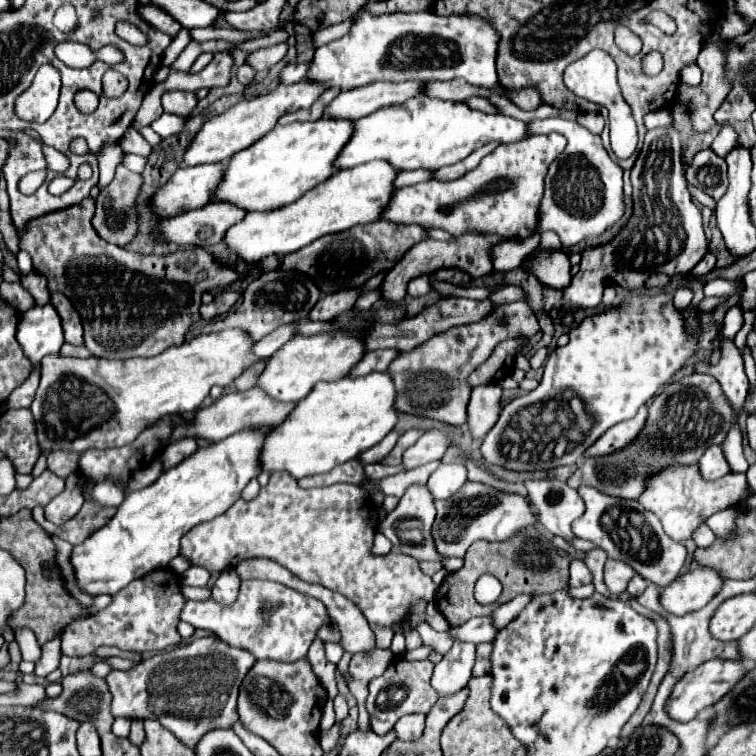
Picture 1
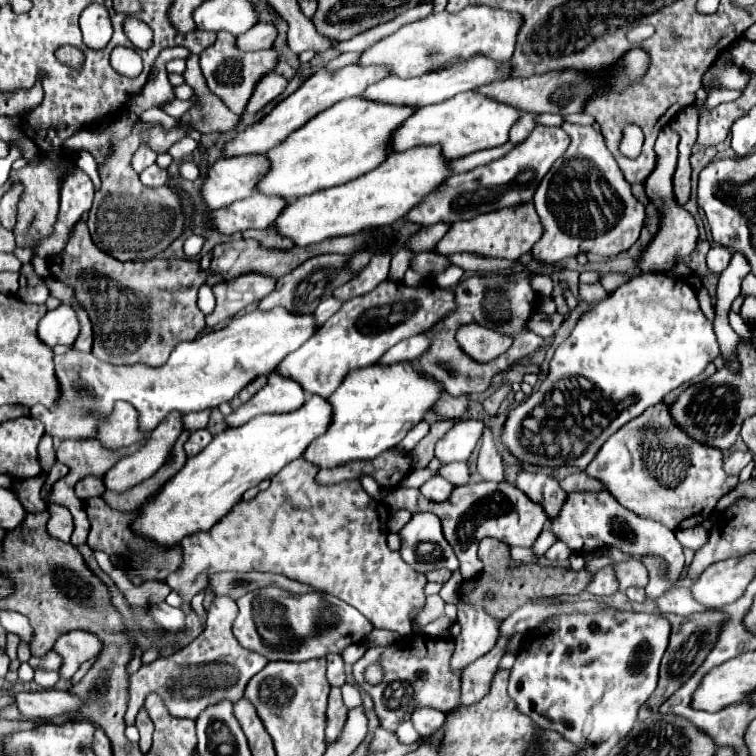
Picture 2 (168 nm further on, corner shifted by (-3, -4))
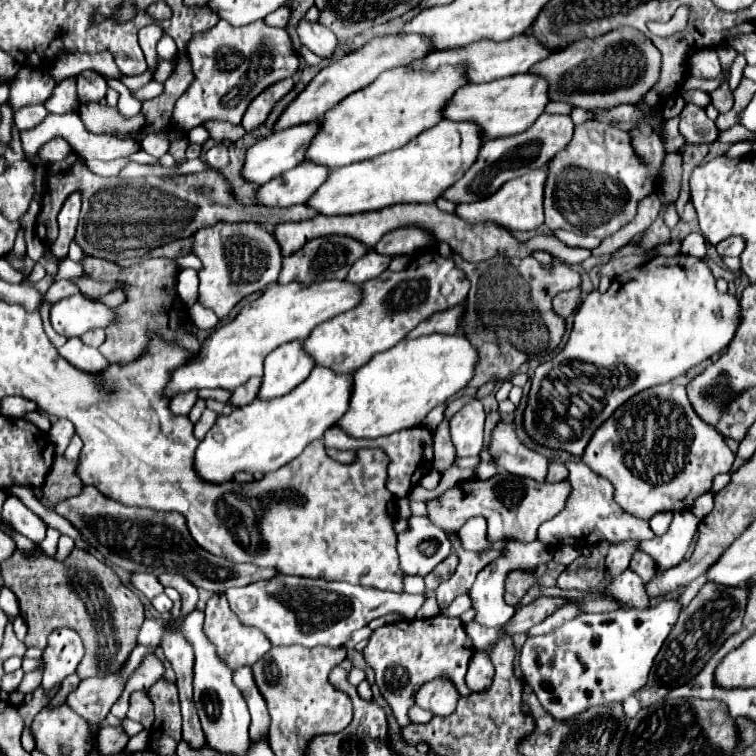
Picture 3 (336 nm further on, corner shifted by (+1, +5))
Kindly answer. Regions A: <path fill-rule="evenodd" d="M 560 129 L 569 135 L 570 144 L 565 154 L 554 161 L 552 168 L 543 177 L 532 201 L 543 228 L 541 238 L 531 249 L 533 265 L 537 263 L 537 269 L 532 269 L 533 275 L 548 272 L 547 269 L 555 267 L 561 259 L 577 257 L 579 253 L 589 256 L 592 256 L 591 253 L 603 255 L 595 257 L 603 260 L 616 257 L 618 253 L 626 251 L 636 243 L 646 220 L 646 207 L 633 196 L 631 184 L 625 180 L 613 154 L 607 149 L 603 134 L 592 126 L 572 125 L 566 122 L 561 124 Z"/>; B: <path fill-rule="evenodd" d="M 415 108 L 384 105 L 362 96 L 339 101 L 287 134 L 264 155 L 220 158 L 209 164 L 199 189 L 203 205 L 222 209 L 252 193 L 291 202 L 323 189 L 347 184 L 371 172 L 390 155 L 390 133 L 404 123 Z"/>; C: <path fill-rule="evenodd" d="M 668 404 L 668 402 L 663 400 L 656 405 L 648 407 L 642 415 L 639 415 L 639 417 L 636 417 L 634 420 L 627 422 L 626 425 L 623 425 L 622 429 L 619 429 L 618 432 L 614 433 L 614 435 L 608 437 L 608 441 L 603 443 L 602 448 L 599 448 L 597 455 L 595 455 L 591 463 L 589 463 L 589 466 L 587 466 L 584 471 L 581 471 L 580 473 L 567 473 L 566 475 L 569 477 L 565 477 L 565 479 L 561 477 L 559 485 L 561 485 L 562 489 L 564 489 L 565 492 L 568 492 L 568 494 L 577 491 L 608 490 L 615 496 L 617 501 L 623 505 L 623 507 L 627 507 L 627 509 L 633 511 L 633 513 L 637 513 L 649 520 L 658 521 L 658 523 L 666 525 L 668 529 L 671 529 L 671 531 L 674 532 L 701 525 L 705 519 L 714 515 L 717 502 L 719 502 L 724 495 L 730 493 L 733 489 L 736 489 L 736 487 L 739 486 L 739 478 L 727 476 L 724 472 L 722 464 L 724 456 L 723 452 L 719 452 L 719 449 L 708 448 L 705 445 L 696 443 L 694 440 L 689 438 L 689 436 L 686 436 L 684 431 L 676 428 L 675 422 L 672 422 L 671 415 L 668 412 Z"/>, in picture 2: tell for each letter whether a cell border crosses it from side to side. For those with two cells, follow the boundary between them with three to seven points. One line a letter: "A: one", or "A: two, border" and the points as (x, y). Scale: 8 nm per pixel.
A: one
B: two, border (264, 155), (267, 167), (255, 183), (254, 191)
C: two, border (582, 471), (594, 478), (598, 478), (608, 489)

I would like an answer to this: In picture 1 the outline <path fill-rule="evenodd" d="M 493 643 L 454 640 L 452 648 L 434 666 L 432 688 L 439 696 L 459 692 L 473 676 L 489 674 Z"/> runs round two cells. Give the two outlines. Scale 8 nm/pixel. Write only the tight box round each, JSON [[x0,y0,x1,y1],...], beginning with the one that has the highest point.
[[432,640,477,696],[473,642,493,676]]

